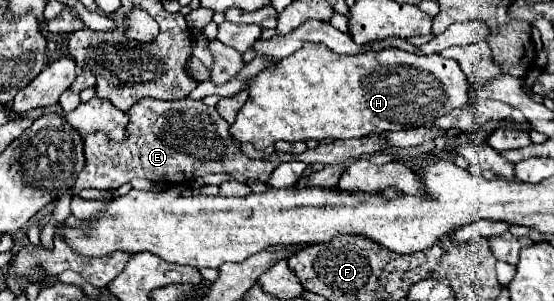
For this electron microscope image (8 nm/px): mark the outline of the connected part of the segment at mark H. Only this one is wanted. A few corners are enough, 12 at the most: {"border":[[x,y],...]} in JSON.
{"border":[[305,42],[247,80],[229,132],[431,128],[469,102],[441,54]]}

